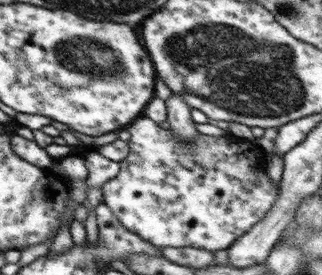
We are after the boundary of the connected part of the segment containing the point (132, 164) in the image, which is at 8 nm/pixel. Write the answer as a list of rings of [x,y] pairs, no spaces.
[[[142,117],[135,119],[127,127],[130,132],[130,139],[128,140],[130,151],[129,154],[120,162],[120,171],[114,179],[108,180],[102,186],[103,203],[108,205],[115,213],[115,216],[121,221],[121,223],[130,229],[131,232],[138,233],[147,242],[155,246],[172,246],[172,247],[185,247],[191,246],[193,248],[202,248],[203,250],[209,250],[211,252],[217,252],[217,250],[225,250],[229,248],[243,233],[249,232],[253,224],[259,220],[263,220],[263,217],[267,214],[267,211],[272,207],[274,202],[280,195],[280,182],[272,182],[267,176],[266,166],[264,165],[264,157],[269,161],[269,156],[265,155],[263,150],[252,141],[246,141],[240,139],[234,135],[223,136],[209,136],[209,135],[197,135],[194,141],[186,141],[182,139],[176,132],[171,129],[163,129],[159,126],[158,122],[151,120],[151,118]]]

